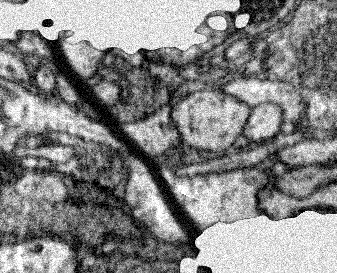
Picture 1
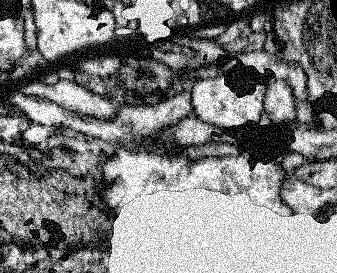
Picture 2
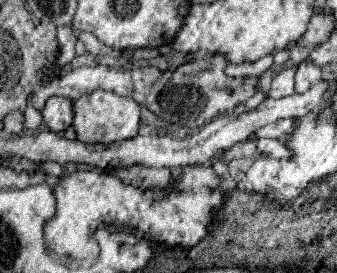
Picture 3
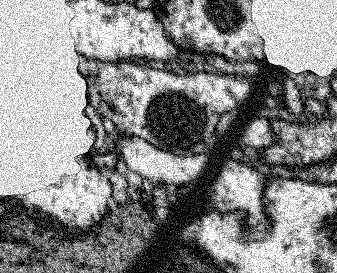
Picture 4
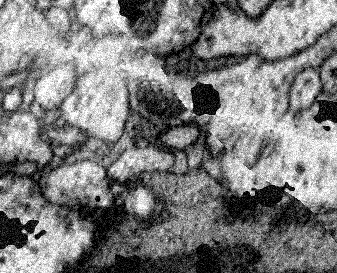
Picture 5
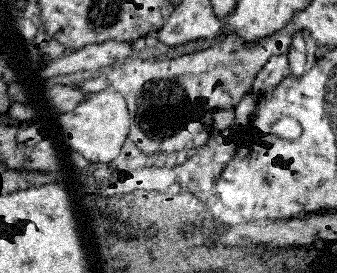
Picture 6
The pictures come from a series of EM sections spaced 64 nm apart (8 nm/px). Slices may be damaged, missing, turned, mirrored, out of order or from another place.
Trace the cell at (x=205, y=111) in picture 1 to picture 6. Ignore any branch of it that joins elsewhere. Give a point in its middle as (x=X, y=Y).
(x=97, y=129)

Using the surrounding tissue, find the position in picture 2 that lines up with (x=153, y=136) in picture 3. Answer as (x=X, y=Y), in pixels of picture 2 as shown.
(x=175, y=117)

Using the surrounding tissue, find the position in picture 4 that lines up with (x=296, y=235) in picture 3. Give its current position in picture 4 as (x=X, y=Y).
(x=56, y=247)

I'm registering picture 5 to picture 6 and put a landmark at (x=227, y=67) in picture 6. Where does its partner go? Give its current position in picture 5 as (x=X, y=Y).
(x=263, y=77)

